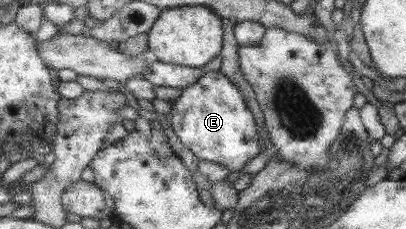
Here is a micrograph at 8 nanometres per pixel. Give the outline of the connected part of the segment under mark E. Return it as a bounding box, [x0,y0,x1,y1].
[171,69,261,172]

